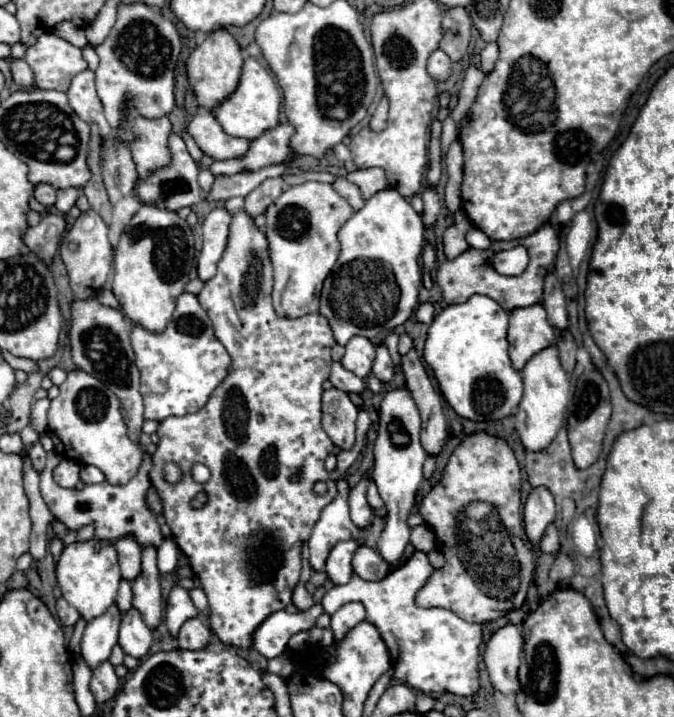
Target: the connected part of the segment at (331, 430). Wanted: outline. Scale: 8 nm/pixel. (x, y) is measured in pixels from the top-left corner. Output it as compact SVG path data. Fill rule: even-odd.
M331 388L323 392L323 430L335 446L351 450L355 444L355 420L357 408L349 400L347 392Z

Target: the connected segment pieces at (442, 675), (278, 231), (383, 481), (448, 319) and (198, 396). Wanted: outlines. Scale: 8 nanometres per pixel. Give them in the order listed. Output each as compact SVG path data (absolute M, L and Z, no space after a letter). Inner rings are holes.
M417 550L417 552L413 552L413 556L411 556L411 558L409 558L409 560L405 562L405 564L401 564L401 566L399 566L399 568L395 568L395 570L389 570L389 574L387 574L385 578L381 578L381 580L375 580L375 582L371 582L371 580L363 580L361 576L353 574L353 576L351 576L351 580L349 580L347 584L343 584L343 586L333 586L333 588L331 588L331 590L329 590L329 592L327 592L325 596L323 596L321 604L323 604L323 610L325 610L327 614L333 614L333 612L335 612L335 610L337 610L339 606L343 606L343 604L347 604L347 602L353 602L353 600L359 600L359 602L361 602L361 604L365 606L365 610L367 610L367 616L365 616L365 620L367 620L367 622L371 622L371 624L373 624L373 626L375 626L375 628L379 630L379 634L381 634L383 642L385 642L385 644L387 644L387 648L389 648L389 654L391 654L391 664L393 664L393 670L395 670L395 672L393 672L393 680L403 680L403 682L405 682L407 686L411 686L411 688L415 688L415 690L419 690L419 692L423 692L423 694L431 694L431 692L451 692L451 694L459 694L459 696L471 696L471 694L475 694L475 692L479 690L479 646L481 646L481 642L483 642L483 632L477 632L477 630L481 628L479 624L471 624L471 622L465 622L465 620L461 620L461 618L459 618L457 614L453 614L451 610L445 610L445 608L419 608L419 606L415 606L415 592L419 590L419 582L425 582L425 580L427 580L427 576L431 574L431 570L433 570L433 566L429 564L429 560L427 560L427 554L425 554L425 552L419 552L419 550ZM451 624L455 624L455 626L463 626L463 624L465 624L465 628L477 628L477 630L443 630L443 628L447 628L447 626L451 626Z
M303 182L291 186L267 208L265 232L275 270L273 306L279 316L299 318L319 310L317 296L321 294L321 286L341 252L337 232L353 212L355 210L349 202L339 196L331 184L323 182Z
M393 388L383 396L383 402L379 406L379 430L375 440L375 468L373 468L373 480L377 484L377 490L387 506L387 522L383 528L383 534L377 542L377 548L385 562L393 564L401 560L405 546L409 542L409 526L407 516L415 502L415 492L419 490L419 484L423 480L423 462L427 452L423 450L419 442L421 432L421 416L419 408L409 392L409 388Z
M473 294L467 302L443 308L427 334L425 362L433 368L451 408L469 420L487 422L511 416L523 398L521 372L513 368L507 342L507 312L491 298Z
M183 292L177 298L173 318L169 320L167 328L161 334L149 332L147 328L133 324L131 344L133 344L133 350L135 350L135 364L141 372L141 396L143 396L147 420L161 422L169 416L185 416L185 414L193 414L193 412L201 410L205 406L209 394L215 390L215 386L227 376L227 370L229 370L229 364L231 364L227 350L223 348L223 344L213 334L209 316L199 306L197 296L189 294L189 292Z

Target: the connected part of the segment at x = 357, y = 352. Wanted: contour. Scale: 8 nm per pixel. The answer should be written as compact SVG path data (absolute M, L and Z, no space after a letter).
M355 336L345 346L345 356L341 364L359 378L367 378L375 360L375 344L363 336Z

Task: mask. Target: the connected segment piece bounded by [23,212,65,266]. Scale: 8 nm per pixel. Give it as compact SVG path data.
M47 212L41 216L41 222L37 226L25 232L23 242L33 254L37 254L47 266L51 266L63 232L65 232L65 218Z

